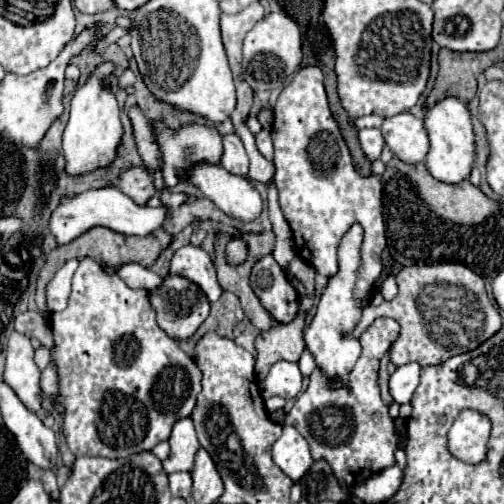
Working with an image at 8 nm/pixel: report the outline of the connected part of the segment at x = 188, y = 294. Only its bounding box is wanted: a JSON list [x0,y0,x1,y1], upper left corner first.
[150,275,210,341]

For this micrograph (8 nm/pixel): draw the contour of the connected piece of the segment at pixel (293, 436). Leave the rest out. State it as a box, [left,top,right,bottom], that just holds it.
[272,425,314,481]

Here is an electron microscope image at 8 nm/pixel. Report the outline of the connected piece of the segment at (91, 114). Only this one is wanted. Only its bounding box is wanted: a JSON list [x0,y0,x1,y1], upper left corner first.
[64,61,122,175]

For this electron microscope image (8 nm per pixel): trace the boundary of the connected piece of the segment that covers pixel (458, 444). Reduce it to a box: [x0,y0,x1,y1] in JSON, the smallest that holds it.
[448,411,490,463]

